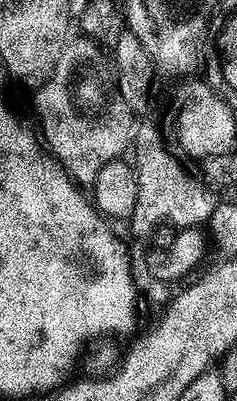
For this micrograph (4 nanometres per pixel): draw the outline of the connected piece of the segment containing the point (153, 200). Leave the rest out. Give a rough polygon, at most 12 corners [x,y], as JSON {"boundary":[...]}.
{"boundary":[[155,140],[139,147],[128,225],[205,227],[219,195]]}

